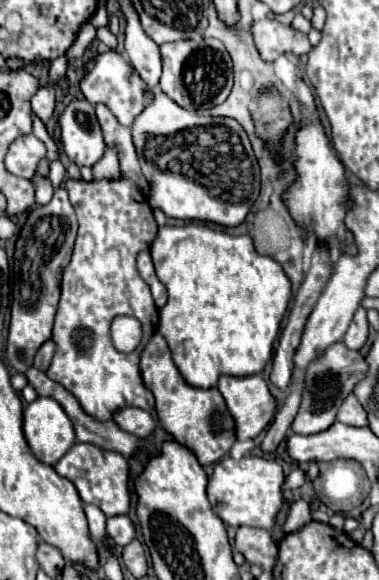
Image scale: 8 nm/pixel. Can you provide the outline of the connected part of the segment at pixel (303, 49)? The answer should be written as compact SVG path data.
M271 18L253 22L253 36L263 60L275 60L281 54L301 56L309 54L311 50L311 42L305 32L299 32L293 26L285 26Z

